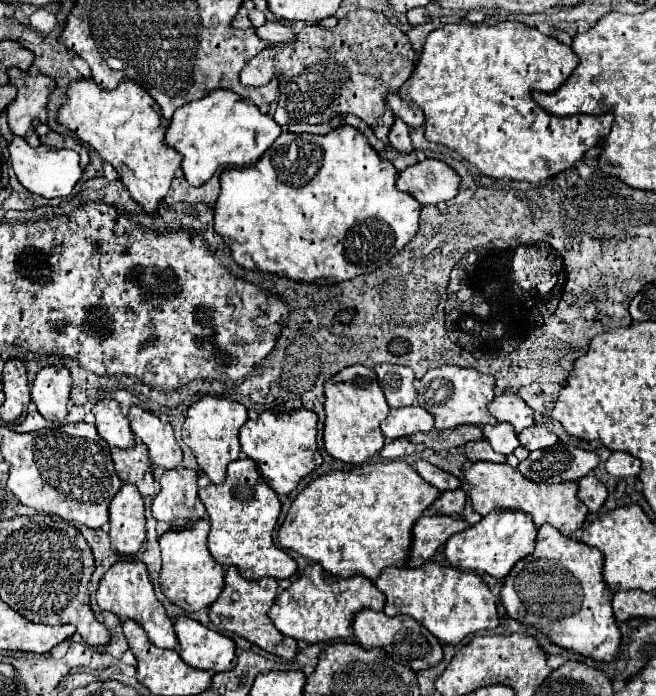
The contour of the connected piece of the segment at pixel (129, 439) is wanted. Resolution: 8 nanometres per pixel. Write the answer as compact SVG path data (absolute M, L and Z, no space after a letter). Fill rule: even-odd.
M114 399L98 401L92 407L92 413L96 415L96 429L108 445L120 449L136 445L136 435L132 433L128 419L122 415L122 409Z

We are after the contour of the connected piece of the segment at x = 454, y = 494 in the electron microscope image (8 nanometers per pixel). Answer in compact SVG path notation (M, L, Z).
M462 489L444 491L440 499L436 499L424 515L460 515L464 509L464 501L466 501L466 495Z

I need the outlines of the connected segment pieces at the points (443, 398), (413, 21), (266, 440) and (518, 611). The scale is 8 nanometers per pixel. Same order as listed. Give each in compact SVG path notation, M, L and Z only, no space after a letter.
M438 367L428 371L422 379L416 379L416 391L416 403L432 413L436 429L454 429L458 425L482 427L486 423L498 423L488 411L488 403L494 399L492 375L464 367Z
M416 7L416 9L408 11L406 17L408 17L408 23L410 25L420 25L420 23L428 23L430 21L430 17L426 15L426 9L424 7Z
M268 409L256 419L248 419L240 429L240 447L242 451L256 461L264 481L276 493L292 493L302 477L312 473L322 465L322 457L316 443L318 433L318 415L308 409L298 409L289 413L280 413Z
M542 525L536 537L536 549L514 565L502 587L502 605L508 615L520 623L540 627L550 643L590 657L594 661L614 661L622 641L612 613L612 589L602 579L604 557L572 537L558 533L552 525Z

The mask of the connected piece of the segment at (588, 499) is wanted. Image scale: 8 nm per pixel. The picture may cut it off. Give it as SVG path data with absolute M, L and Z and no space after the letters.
M594 475L582 477L578 481L578 499L590 509L590 513L596 513L604 505L606 497L608 493L606 493L604 483L598 481Z

